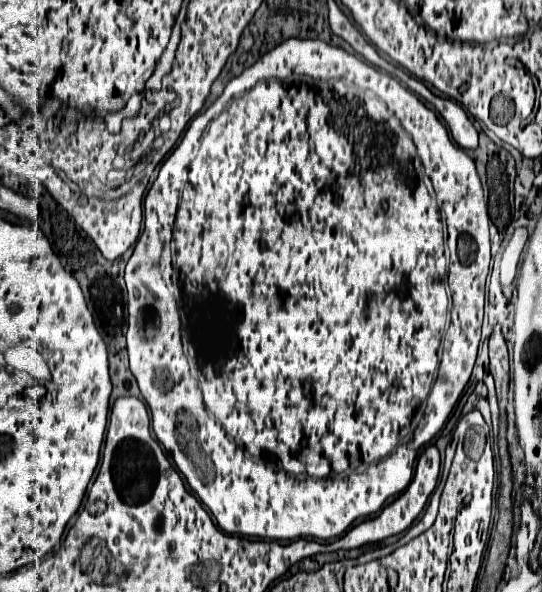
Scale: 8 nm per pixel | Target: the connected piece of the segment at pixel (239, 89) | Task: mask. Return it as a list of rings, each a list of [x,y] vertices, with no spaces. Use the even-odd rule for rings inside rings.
[[[286,39],[286,41],[282,41],[282,43],[280,43],[280,45],[276,45],[276,47],[274,47],[274,49],[272,49],[272,51],[268,51],[268,53],[266,53],[266,55],[262,55],[262,57],[260,57],[260,59],[258,59],[258,61],[256,61],[256,63],[254,63],[254,65],[250,65],[250,67],[248,67],[248,69],[244,69],[244,73],[242,73],[242,75],[238,75],[238,77],[234,77],[234,79],[232,79],[232,81],[230,81],[230,83],[228,83],[228,85],[226,85],[226,89],[224,89],[224,93],[222,93],[222,95],[220,95],[220,97],[218,97],[218,99],[216,99],[216,101],[214,101],[214,103],[212,103],[212,105],[210,105],[210,107],[208,107],[208,109],[206,109],[206,111],[204,111],[204,113],[200,113],[200,115],[196,115],[196,117],[194,117],[194,119],[192,119],[192,123],[190,123],[190,127],[188,127],[188,129],[186,129],[186,133],[184,133],[184,137],[182,137],[182,141],[180,141],[180,145],[178,145],[178,147],[176,147],[176,149],[174,149],[174,151],[172,151],[172,155],[170,155],[170,157],[168,157],[168,159],[166,159],[166,161],[164,161],[164,165],[162,165],[162,169],[160,169],[160,173],[158,173],[158,177],[156,177],[156,181],[154,181],[154,183],[152,183],[152,187],[150,187],[150,191],[148,191],[148,193],[146,193],[146,199],[144,199],[144,229],[142,229],[142,235],[140,235],[140,237],[138,237],[138,241],[136,241],[136,245],[134,245],[134,253],[132,253],[132,257],[130,257],[130,259],[128,259],[128,265],[126,265],[126,273],[124,273],[124,279],[126,279],[126,287],[128,287],[128,317],[130,317],[130,327],[128,327],[128,333],[126,333],[126,339],[128,339],[128,355],[130,355],[130,371],[132,371],[132,375],[134,375],[134,377],[136,377],[136,381],[138,381],[138,387],[140,387],[140,391],[142,391],[142,397],[144,397],[144,401],[146,401],[146,403],[148,403],[148,407],[150,407],[150,413],[152,413],[152,429],[154,429],[154,435],[156,435],[156,439],[158,439],[158,441],[160,441],[160,443],[162,443],[162,445],[164,445],[164,449],[166,449],[166,451],[168,451],[168,453],[170,453],[170,455],[172,455],[172,459],[174,459],[174,463],[176,463],[176,467],[178,467],[178,471],[180,471],[180,473],[182,473],[182,475],[184,475],[184,477],[186,477],[186,481],[188,481],[188,485],[190,485],[190,489],[192,489],[192,491],[194,491],[194,493],[196,493],[196,497],[198,497],[198,499],[200,499],[200,501],[202,501],[202,503],[204,503],[204,505],[206,505],[206,507],[208,507],[208,509],[210,509],[210,511],[212,511],[212,515],[214,515],[214,519],[216,519],[216,523],[218,523],[218,527],[220,527],[220,529],[222,529],[222,531],[226,531],[226,533],[232,533],[232,535],[246,535],[246,537],[262,537],[262,539],[274,539],[274,541],[292,541],[292,539],[300,539],[300,537],[312,537],[312,539],[320,539],[320,541],[328,541],[328,539],[334,539],[334,537],[340,537],[340,535],[342,535],[342,533],[344,533],[344,531],[346,531],[346,529],[348,529],[348,527],[350,527],[350,525],[352,525],[352,521],[356,521],[356,519],[358,519],[358,517],[368,517],[368,515],[374,515],[374,513],[378,513],[378,511],[380,511],[380,507],[382,507],[382,505],[384,505],[384,501],[386,501],[386,499],[388,499],[388,497],[394,497],[394,495],[398,495],[398,493],[402,493],[402,491],[404,491],[404,489],[406,489],[406,487],[408,487],[408,483],[410,483],[410,479],[412,479],[412,475],[414,475],[414,461],[416,461],[416,455],[418,455],[418,449],[422,449],[422,447],[424,447],[424,445],[426,445],[426,443],[430,443],[430,439],[432,439],[432,437],[434,437],[434,435],[436,435],[436,433],[438,433],[438,431],[440,431],[440,429],[442,429],[442,425],[444,425],[444,423],[446,423],[446,419],[448,419],[448,415],[450,415],[450,411],[452,411],[452,409],[454,409],[454,405],[456,405],[456,401],[458,401],[458,399],[459,399],[459,398],[460,398],[460,395],[461,395],[461,394],[462,394],[462,392],[463,392],[463,390],[464,390],[464,388],[465,388],[465,387],[466,387],[466,385],[467,385],[467,384],[468,384],[468,381],[469,381],[469,379],[470,379],[470,376],[471,376],[471,374],[472,374],[472,371],[473,371],[473,368],[474,368],[474,363],[472,363],[472,359],[476,359],[476,358],[477,358],[477,353],[478,353],[478,347],[479,347],[479,344],[480,344],[480,340],[481,340],[481,327],[482,327],[482,323],[483,323],[483,317],[484,317],[484,305],[485,305],[485,299],[486,299],[486,297],[485,297],[485,295],[486,295],[486,293],[485,293],[485,291],[486,291],[486,277],[488,277],[488,275],[489,275],[489,271],[490,271],[490,263],[491,263],[491,260],[492,260],[492,255],[491,255],[491,248],[490,248],[490,244],[491,244],[491,242],[490,242],[490,232],[489,232],[489,227],[490,227],[490,216],[489,216],[489,213],[488,213],[488,207],[486,207],[486,197],[484,197],[484,189],[483,189],[483,186],[482,186],[482,183],[480,183],[480,177],[478,177],[478,173],[476,173],[476,165],[474,165],[474,161],[472,161],[472,159],[470,159],[470,157],[468,157],[468,155],[466,155],[466,153],[464,153],[464,151],[462,151],[462,149],[460,149],[460,147],[458,147],[458,145],[454,145],[454,143],[450,143],[450,139],[448,139],[448,129],[446,129],[446,127],[444,127],[444,125],[442,125],[442,123],[440,123],[440,119],[438,119],[438,115],[436,115],[436,113],[434,113],[434,111],[432,111],[432,109],[428,109],[428,107],[426,107],[426,105],[424,105],[424,103],[422,103],[422,101],[420,101],[420,99],[418,99],[418,97],[416,97],[416,95],[414,95],[414,93],[412,93],[412,91],[408,91],[408,89],[406,89],[406,87],[402,87],[402,85],[400,85],[400,83],[398,83],[398,81],[396,81],[396,79],[394,79],[394,77],[392,77],[392,75],[388,75],[388,73],[384,73],[384,71],[378,71],[378,69],[374,69],[374,67],[372,67],[372,65],[370,65],[370,63],[366,63],[366,61],[364,61],[364,59],[360,59],[360,57],[356,57],[356,55],[352,55],[352,53],[348,53],[348,51],[344,51],[344,49],[340,49],[340,47],[334,47],[334,45],[330,45],[330,43],[324,43],[324,41],[318,41],[318,39]],[[445,227],[446,227],[446,230],[447,230],[447,234],[448,234],[448,236],[447,236],[447,240],[446,240],[446,245],[445,245],[445,249],[446,249],[446,247],[447,247],[447,248],[448,248],[448,250],[449,250],[449,253],[450,253],[450,257],[449,257],[449,258],[446,258],[446,257],[444,257],[444,241],[445,241],[445,239],[444,239],[444,228],[445,228]],[[164,295],[176,295],[176,297],[174,297],[174,299],[178,299],[178,297],[180,297],[180,299],[178,299],[178,313],[180,313],[180,323],[182,323],[182,321],[184,321],[184,325],[186,325],[186,341],[180,341],[180,329],[178,329],[178,337],[176,337],[176,339],[174,339],[174,335],[168,335],[168,333],[172,333],[172,331],[168,331],[168,329],[166,329],[166,331],[164,331],[164,329],[162,329],[162,315],[166,315],[166,313],[168,313],[168,311],[166,311],[166,309],[162,309],[162,307],[160,307],[160,305],[158,305],[158,299],[164,299]],[[214,303],[216,303],[216,357],[208,357],[208,353],[210,353],[210,355],[212,355],[212,351],[214,351]],[[150,311],[154,311],[154,315],[156,315],[156,317],[158,317],[158,325],[156,325],[156,329],[150,329],[150,321],[152,321],[152,315],[150,315]],[[440,373],[444,373],[444,375],[449,375],[449,379],[444,379],[444,383],[440,383]],[[415,429],[416,429],[416,435],[414,435],[414,439],[412,439],[412,441],[416,441],[416,455],[414,455],[414,453],[412,453],[412,455],[408,455],[408,451],[406,451],[406,447],[402,447],[402,444],[405,444],[405,443],[408,443],[408,442],[409,442],[409,441],[410,441],[410,438],[411,438],[411,435],[412,435],[412,433],[413,433],[413,431],[414,431],[414,430],[415,430]]]

